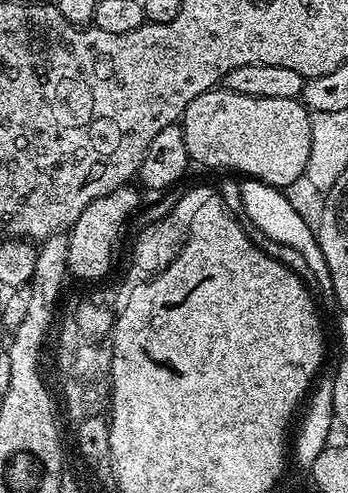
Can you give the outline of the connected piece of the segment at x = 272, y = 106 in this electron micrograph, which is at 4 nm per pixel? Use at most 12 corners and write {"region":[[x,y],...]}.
{"region":[[213,88],[186,107],[193,163],[277,188],[305,177],[303,101]]}

